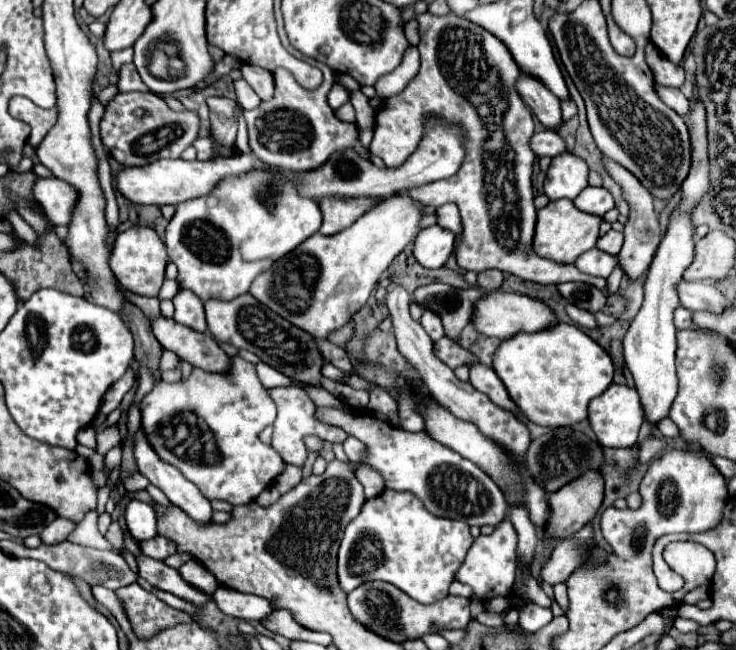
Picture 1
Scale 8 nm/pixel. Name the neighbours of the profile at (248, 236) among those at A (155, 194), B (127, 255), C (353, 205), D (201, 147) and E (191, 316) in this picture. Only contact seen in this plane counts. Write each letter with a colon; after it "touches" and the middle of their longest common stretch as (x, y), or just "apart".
A: touches (219, 181)
B: touches (166, 250)
C: touches (321, 213)
D: apart
E: touches (192, 294)

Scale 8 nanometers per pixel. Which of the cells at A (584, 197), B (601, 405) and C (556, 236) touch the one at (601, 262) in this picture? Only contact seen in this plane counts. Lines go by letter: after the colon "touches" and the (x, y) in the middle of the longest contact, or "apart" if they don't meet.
A: apart
B: apart
C: touches (583, 252)

